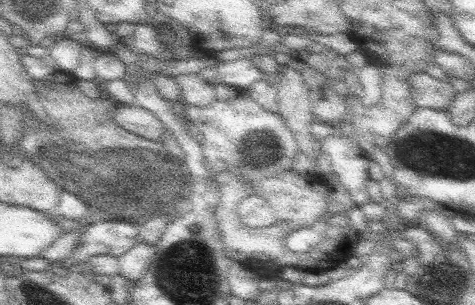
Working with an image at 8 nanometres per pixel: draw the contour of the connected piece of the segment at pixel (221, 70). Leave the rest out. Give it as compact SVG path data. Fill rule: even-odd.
M240 58L234 62L220 62L218 68L214 68L212 72L216 78L220 78L220 84L224 86L232 86L238 92L240 90L248 90L252 88L252 84L256 84L256 80L266 78L260 68L256 66L256 60L248 60L248 58Z

